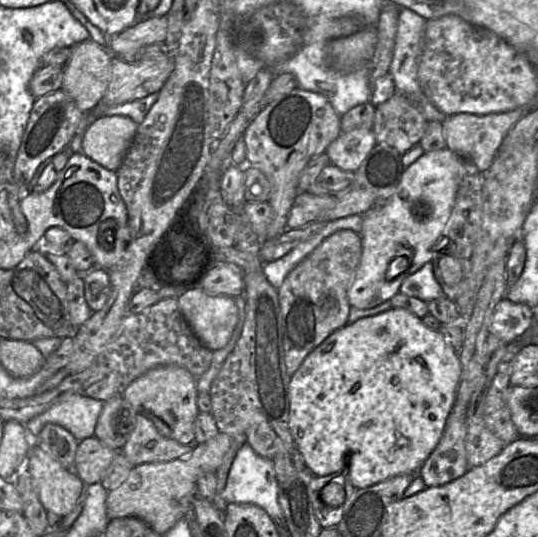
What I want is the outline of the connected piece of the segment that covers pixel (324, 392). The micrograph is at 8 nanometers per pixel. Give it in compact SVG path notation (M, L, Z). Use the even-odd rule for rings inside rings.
M392 308L372 317L361 318L334 331L307 355L289 383L289 428L305 466L316 476L344 475L356 489L367 488L390 477L417 473L444 433L455 403L461 373L459 353L446 342L442 332L429 329L420 318L403 308Z

